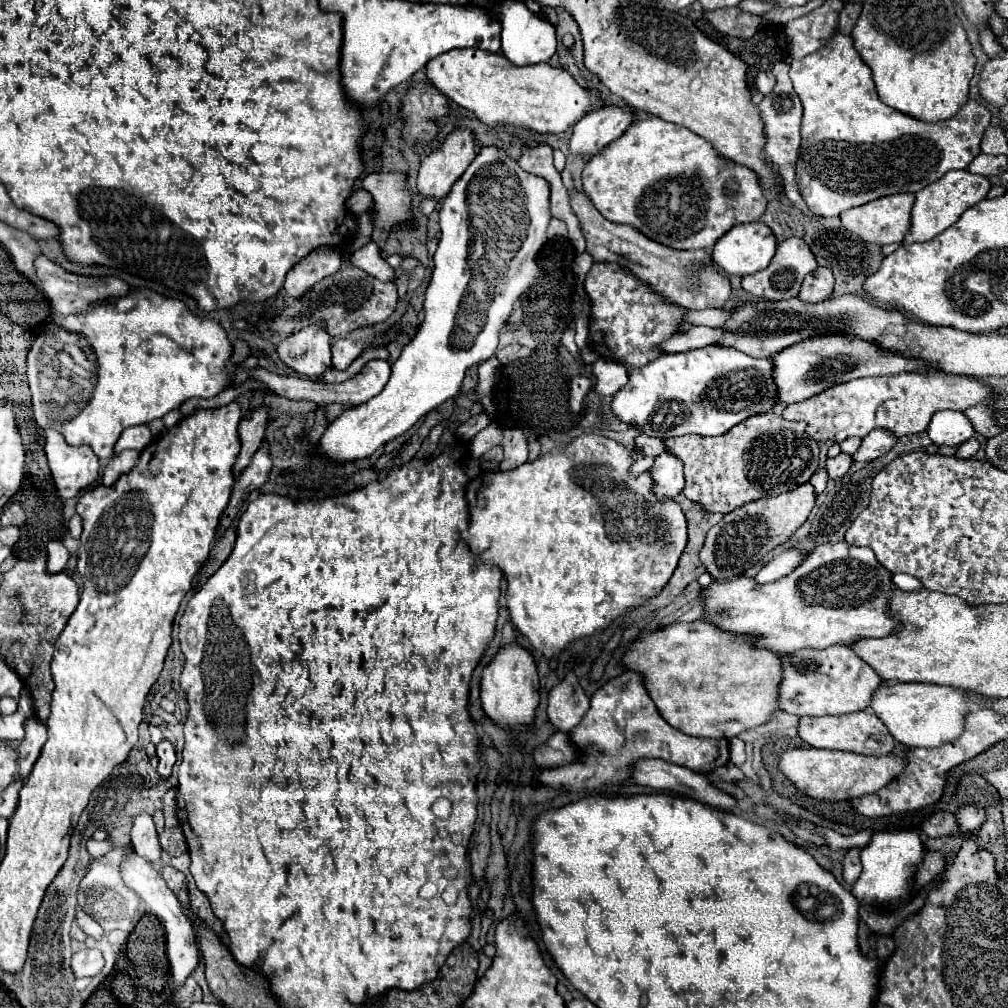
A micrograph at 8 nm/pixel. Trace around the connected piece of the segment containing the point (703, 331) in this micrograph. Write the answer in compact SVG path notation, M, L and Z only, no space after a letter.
M691 327L687 331L677 333L669 341L663 341L659 347L665 353L681 353L689 349L701 349L707 345L715 345L719 339L723 339L725 331L721 327Z

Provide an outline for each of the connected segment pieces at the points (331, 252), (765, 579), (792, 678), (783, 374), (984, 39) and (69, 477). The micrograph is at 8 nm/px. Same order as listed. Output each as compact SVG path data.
M331 247L315 249L287 273L283 289L291 297L301 297L307 289L311 289L311 285L315 285L315 281L335 273L341 263L343 257L339 255L339 251Z
M795 549L783 551L777 559L773 559L767 567L763 567L763 569L757 573L755 581L759 581L759 583L771 583L771 581L775 581L775 579L781 579L781 577L785 577L787 573L791 573L801 561L803 561L803 555L799 555Z
M833 645L823 651L803 649L793 655L783 655L783 681L781 681L781 711L793 715L845 715L869 709L871 697L883 679L867 665L851 647Z
M843 333L809 337L799 345L791 345L791 349L783 349L783 353L777 353L773 357L773 365L779 403L783 405L803 401L829 389L831 385L839 385L851 379L927 371L927 365L923 365L923 361L907 361L907 357L887 357L887 353L875 353L875 345L867 345L867 341L855 341L855 337L843 337Z
M986 27L983 31L979 32L979 42L982 45L983 51L990 58L999 56L1002 52L1006 51L995 40L995 35L990 27Z
M47 429L45 453L61 501L77 497L83 489L95 483L99 475L99 457L95 457L95 453L87 449L87 445L71 447L63 441L61 433Z

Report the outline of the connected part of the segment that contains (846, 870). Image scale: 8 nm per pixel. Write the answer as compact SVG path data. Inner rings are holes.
M853 847L853 849L849 849L849 853L843 859L843 879L845 879L845 883L853 885L861 874L860 851L861 848Z

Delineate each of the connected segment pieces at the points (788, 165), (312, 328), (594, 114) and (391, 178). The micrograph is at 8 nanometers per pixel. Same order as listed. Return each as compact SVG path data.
M777 63L773 67L773 73L777 77L777 85L775 89L763 97L763 101L759 103L759 115L761 115L761 123L763 123L763 133L765 133L765 155L779 165L779 171L783 173L784 192L794 206L804 215L819 219L817 215L812 213L802 198L798 185L795 180L795 163L799 157L799 125L801 125L801 101L797 97L797 93L793 91L791 79L789 79L789 63Z
M309 325L279 343L283 363L301 375L321 375L331 367L331 337L323 325Z
M607 105L599 111L591 111L573 127L573 135L569 139L571 155L589 159L601 153L631 125L631 121L633 109L629 105Z
M371 173L361 183L373 195L374 227L393 229L401 221L409 219L409 191L403 173Z

